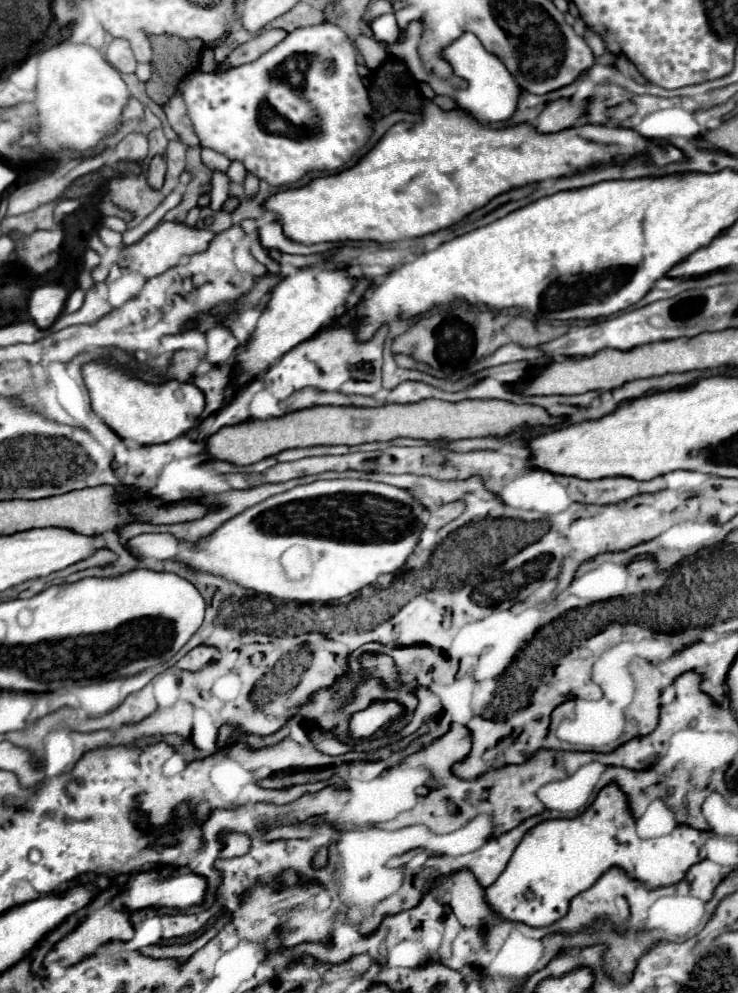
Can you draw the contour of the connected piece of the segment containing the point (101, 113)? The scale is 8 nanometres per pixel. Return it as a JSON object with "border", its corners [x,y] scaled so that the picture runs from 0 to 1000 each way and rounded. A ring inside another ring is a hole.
{"border":[[[84,41],[54,53],[51,65],[51,128],[54,134],[35,134],[27,146],[57,144],[65,150],[125,150],[141,136],[152,134],[176,94],[163,74],[144,63],[141,55],[122,45]]]}

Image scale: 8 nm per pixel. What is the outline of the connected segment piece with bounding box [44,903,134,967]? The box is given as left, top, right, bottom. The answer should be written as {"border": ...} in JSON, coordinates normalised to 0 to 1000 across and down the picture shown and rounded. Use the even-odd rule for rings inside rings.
{"border":[[[144,909],[141,913],[125,917],[95,942],[89,942],[81,950],[76,950],[76,952],[70,954],[70,958],[65,960],[65,964],[62,964],[60,970],[65,972],[65,970],[70,970],[70,968],[76,968],[76,970],[81,970],[81,972],[87,972],[87,974],[95,974],[95,972],[108,970],[111,966],[127,962],[130,956],[133,956],[136,952],[146,950],[146,948],[157,948],[157,946],[173,948],[173,946],[179,946],[179,944],[182,944],[182,932],[179,932],[173,919],[165,917],[165,915],[152,913],[149,909]]]}

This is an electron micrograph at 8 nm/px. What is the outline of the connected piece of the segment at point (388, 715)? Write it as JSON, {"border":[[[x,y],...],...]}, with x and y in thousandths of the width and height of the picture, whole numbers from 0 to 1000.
{"border":[[[509,706],[496,716],[488,716],[477,722],[477,726],[474,726],[477,742],[485,742],[485,744],[504,742],[512,732],[537,724],[542,718],[545,718],[545,712],[539,708],[534,708],[534,706],[526,706],[526,708]]]}

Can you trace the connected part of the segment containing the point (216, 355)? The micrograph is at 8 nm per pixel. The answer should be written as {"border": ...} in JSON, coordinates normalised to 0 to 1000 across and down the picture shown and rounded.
{"border":[[[301,325],[282,329],[276,337],[279,337],[279,345],[282,345],[279,364],[285,368],[290,368],[295,364],[309,364],[314,360],[314,355],[320,353],[320,349],[325,347],[325,343],[314,337],[314,333]]]}

